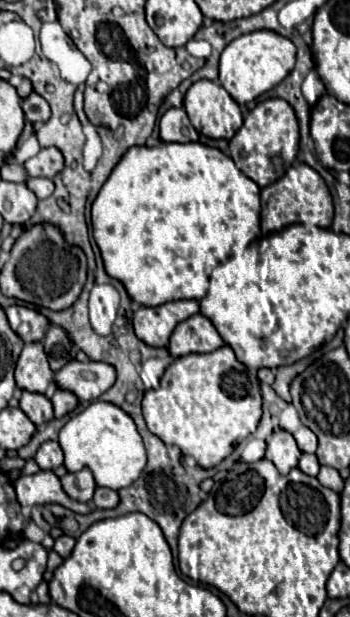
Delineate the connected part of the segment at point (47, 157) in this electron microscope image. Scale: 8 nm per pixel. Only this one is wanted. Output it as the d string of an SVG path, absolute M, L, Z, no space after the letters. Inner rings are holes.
M41 148L41 152L25 162L29 176L53 178L63 168L63 156L57 148Z

